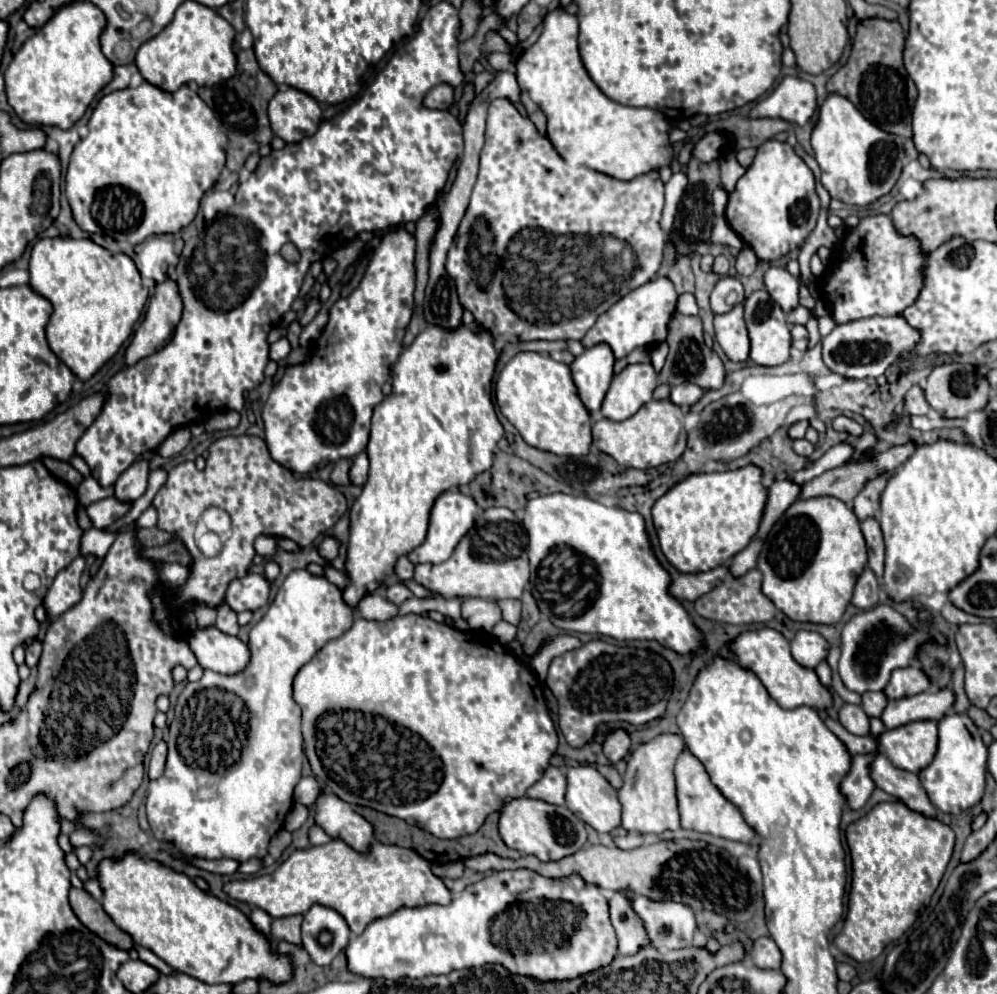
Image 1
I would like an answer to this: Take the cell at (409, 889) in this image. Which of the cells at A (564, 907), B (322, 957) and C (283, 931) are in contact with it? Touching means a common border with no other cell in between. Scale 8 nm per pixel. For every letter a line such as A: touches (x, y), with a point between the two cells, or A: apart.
A: touches (390, 914)
B: touches (334, 910)
C: touches (287, 916)

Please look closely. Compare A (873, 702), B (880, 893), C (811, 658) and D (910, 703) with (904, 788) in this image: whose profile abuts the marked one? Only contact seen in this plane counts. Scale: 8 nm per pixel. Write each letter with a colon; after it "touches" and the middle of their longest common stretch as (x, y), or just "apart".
A: apart
B: touches (914, 810)
C: apart
D: apart

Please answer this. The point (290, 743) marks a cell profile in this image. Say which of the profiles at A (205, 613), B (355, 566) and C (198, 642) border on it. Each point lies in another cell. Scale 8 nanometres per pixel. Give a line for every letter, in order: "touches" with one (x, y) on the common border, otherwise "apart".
A: apart
B: touches (345, 602)
C: touches (237, 672)

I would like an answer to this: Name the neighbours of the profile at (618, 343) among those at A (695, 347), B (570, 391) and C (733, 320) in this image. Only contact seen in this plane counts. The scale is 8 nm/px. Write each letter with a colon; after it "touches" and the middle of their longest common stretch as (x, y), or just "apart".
A: touches (668, 325)
B: apart
C: apart

